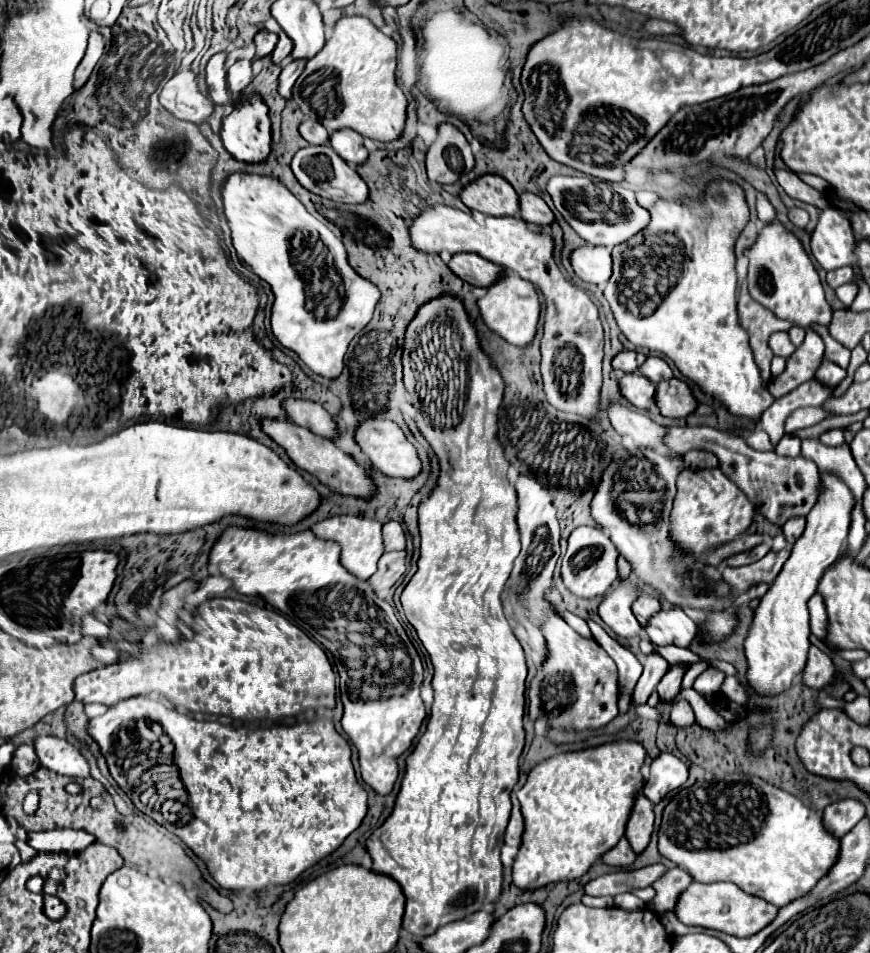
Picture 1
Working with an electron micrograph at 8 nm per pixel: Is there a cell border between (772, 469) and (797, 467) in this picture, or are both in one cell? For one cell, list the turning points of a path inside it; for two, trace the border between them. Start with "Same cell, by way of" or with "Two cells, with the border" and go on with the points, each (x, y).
Same cell, by way of (784, 475)

